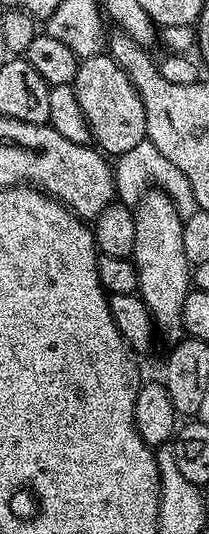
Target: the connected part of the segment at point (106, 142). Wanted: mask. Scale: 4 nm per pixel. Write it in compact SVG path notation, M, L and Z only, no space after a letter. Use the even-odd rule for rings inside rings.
M101 53L80 59L80 68L70 86L74 97L78 97L78 105L82 105L95 146L105 156L126 153L126 149L134 149L138 141L146 138L146 109L142 105L142 97L138 97L130 77L126 77L111 55Z

